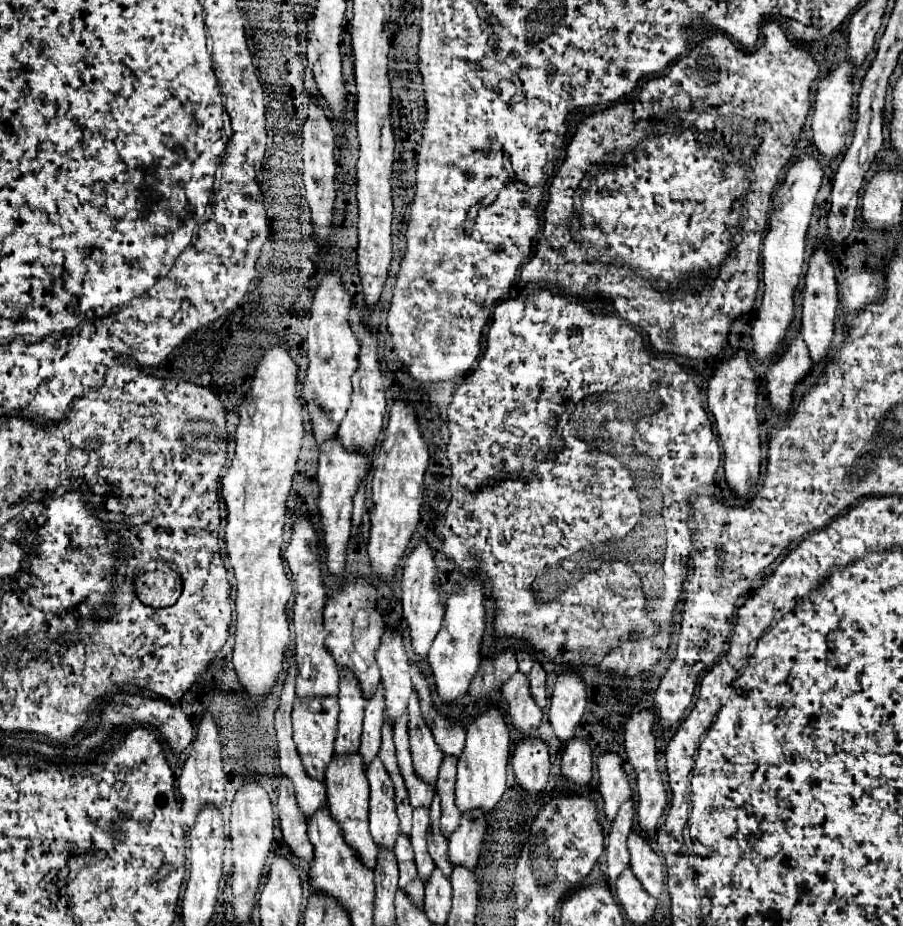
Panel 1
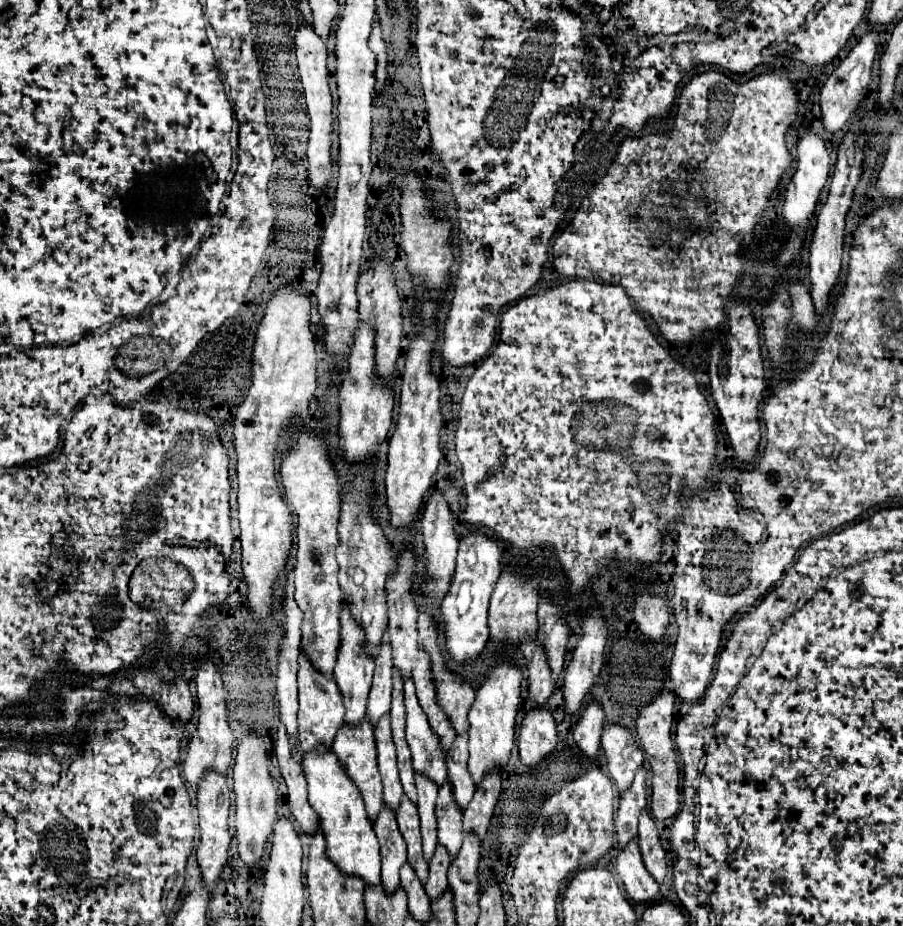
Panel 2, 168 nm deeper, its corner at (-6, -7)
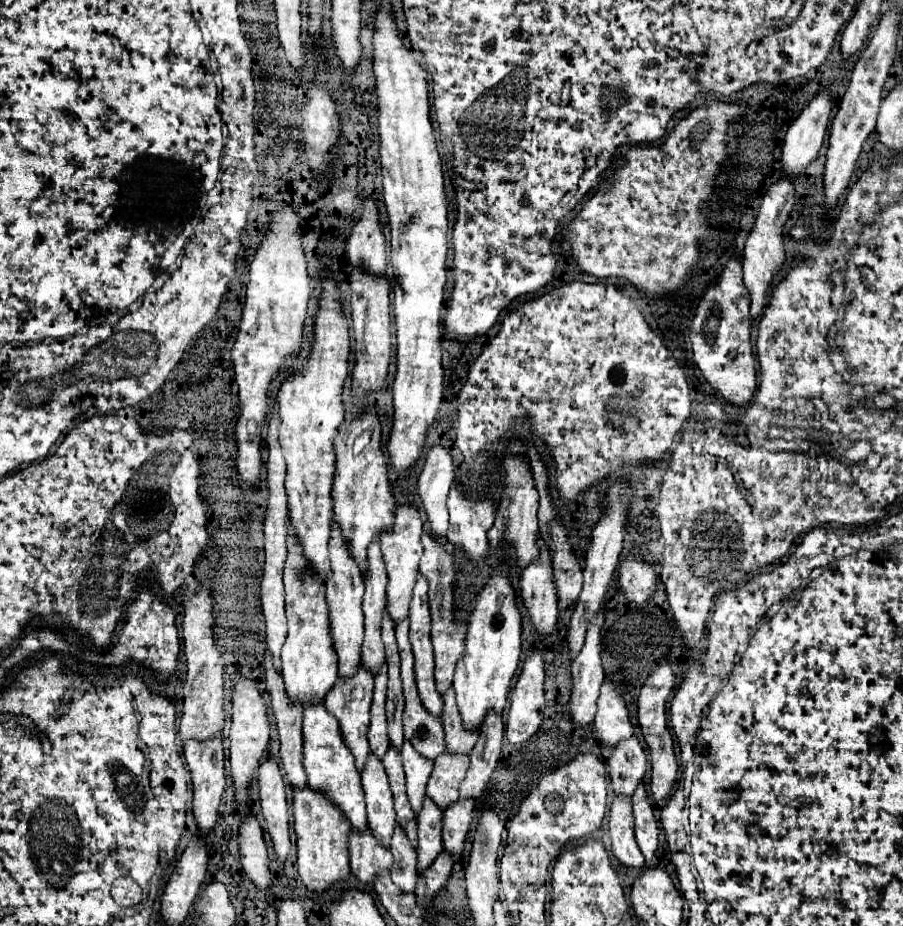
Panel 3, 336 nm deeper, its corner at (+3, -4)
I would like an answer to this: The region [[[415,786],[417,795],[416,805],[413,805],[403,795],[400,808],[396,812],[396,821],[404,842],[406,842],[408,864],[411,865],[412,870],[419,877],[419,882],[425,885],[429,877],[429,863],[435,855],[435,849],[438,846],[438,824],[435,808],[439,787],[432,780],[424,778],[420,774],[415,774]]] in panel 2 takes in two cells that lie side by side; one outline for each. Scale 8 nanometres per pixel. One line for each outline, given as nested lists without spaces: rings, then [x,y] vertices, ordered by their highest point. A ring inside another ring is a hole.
[[[415,774],[416,807],[418,808],[422,834],[423,858],[430,863],[438,846],[437,818],[435,814],[439,787],[430,779]]]
[[[403,795],[400,808],[396,812],[396,821],[404,842],[406,842],[408,864],[419,877],[419,882],[425,885],[430,869],[429,863],[423,858],[421,820],[418,815],[418,808],[405,795]]]

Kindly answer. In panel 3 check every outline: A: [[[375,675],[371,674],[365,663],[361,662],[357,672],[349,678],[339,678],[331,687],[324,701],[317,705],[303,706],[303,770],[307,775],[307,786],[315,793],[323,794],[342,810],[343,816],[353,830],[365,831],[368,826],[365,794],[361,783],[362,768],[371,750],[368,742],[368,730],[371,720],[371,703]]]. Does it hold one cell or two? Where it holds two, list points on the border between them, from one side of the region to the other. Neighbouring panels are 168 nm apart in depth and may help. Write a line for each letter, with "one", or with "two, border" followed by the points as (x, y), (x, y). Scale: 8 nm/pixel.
A: two, border (323, 701), (325, 708), (337, 720), (342, 740), (353, 755), (355, 766), (361, 771)

